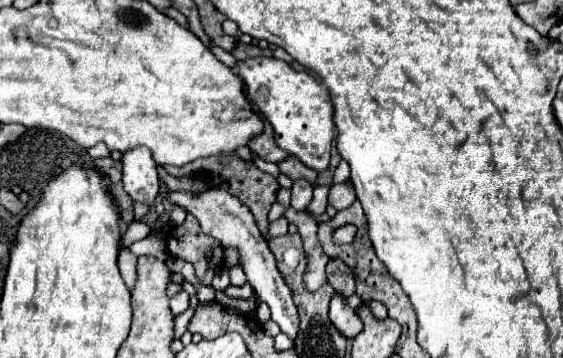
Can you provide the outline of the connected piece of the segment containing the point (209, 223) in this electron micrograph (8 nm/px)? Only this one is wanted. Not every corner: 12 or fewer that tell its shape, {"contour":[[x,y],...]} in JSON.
{"contour":[[223,181],[201,195],[169,191],[171,205],[241,267],[271,319],[295,339],[297,307],[247,207]]}

